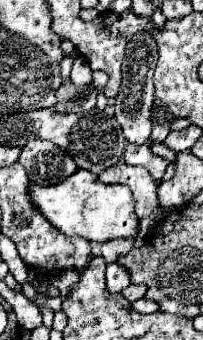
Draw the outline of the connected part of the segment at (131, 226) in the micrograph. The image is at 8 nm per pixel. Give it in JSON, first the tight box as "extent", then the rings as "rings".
{"extent":[28,169,138,243],"rings":[[[78,169],[78,173],[66,177],[66,181],[56,185],[30,185],[28,197],[32,205],[46,217],[50,225],[54,225],[60,233],[66,233],[68,237],[78,235],[88,241],[106,243],[110,239],[120,237],[132,237],[136,235],[138,219],[134,217],[134,205],[132,205],[132,193],[124,185],[108,185],[98,181],[98,175]]]}

